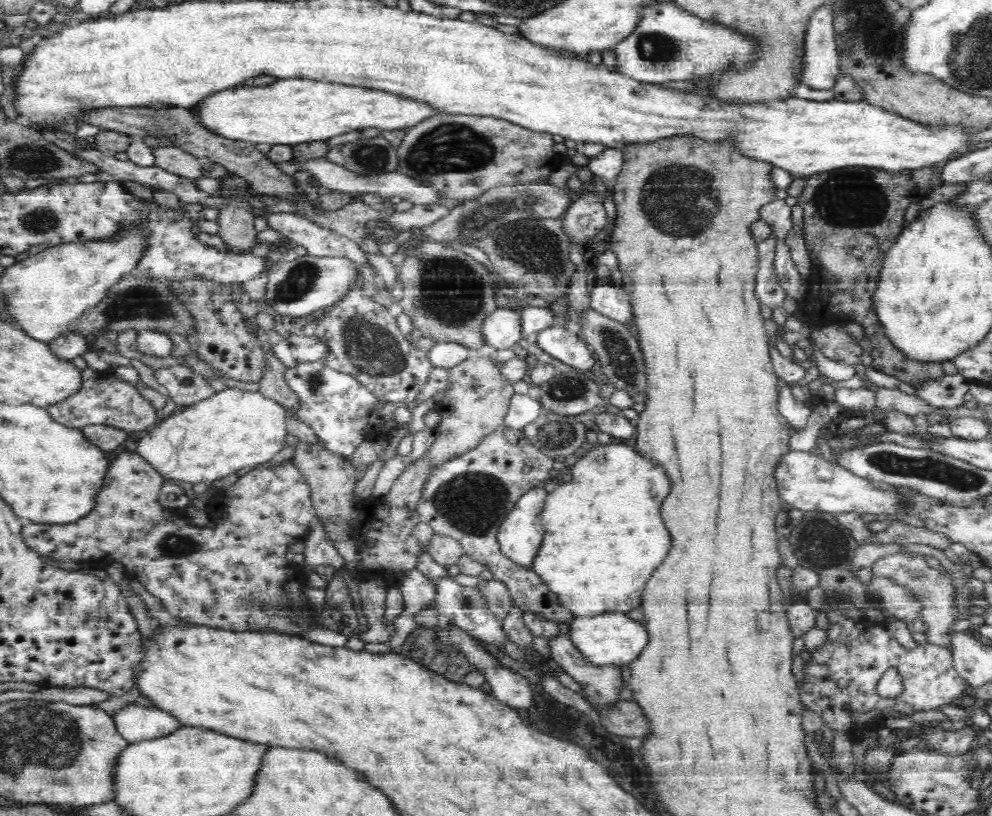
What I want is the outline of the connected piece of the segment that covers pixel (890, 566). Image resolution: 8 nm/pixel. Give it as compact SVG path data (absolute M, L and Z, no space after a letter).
M893 554L877 560L872 566L874 577L884 577L895 580L896 582L909 586L915 592L915 595L925 604L925 609L921 612L922 619L928 623L926 636L928 643L944 647L950 647L949 629L957 617L957 611L960 608L959 601L952 596L953 581L950 576L943 575L938 569L932 569L920 554L906 556L903 554Z

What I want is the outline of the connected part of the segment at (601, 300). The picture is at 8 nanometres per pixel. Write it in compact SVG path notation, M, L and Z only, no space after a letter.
M595 284L590 294L591 310L624 324L633 317L629 297L616 285Z

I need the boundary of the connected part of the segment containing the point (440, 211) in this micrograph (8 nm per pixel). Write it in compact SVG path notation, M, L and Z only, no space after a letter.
M414 205L411 210L402 213L389 212L389 220L385 226L395 227L397 232L408 231L411 227L427 228L429 225L436 224L450 216L450 208L446 206L418 206Z

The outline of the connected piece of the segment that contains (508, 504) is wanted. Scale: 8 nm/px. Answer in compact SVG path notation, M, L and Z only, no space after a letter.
M502 424L462 454L448 456L438 464L428 460L428 476L417 502L417 513L421 522L430 524L436 534L457 540L466 554L485 564L495 578L505 582L515 606L522 612L530 612L557 626L571 627L576 620L573 610L561 603L534 569L519 567L506 559L497 541L502 521L523 494L536 489L538 482L550 476L552 464L554 458L534 446L524 429Z

